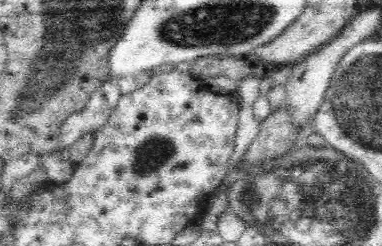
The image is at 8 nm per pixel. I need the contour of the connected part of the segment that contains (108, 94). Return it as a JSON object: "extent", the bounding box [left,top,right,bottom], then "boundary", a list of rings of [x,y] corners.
{"extent":[60,81,121,150],"boundary":[[[105,81],[91,94],[85,107],[76,112],[72,110],[60,126],[60,150],[65,150],[84,134],[101,128],[119,102],[121,91],[116,81]]]}

